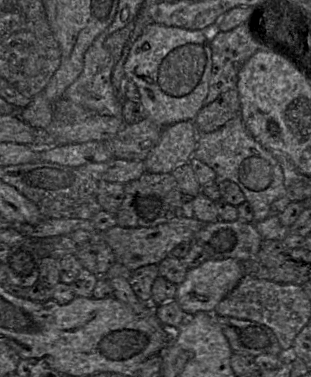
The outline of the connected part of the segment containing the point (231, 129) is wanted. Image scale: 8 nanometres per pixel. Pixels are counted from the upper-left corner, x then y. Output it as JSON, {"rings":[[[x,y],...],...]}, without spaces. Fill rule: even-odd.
{"rings":[[[240,113],[213,132],[198,132],[198,142],[193,157],[212,168],[218,179],[232,181],[241,189],[252,208],[254,223],[269,217],[272,214],[271,204],[286,196],[281,165],[272,152],[264,148],[250,134]]]}

